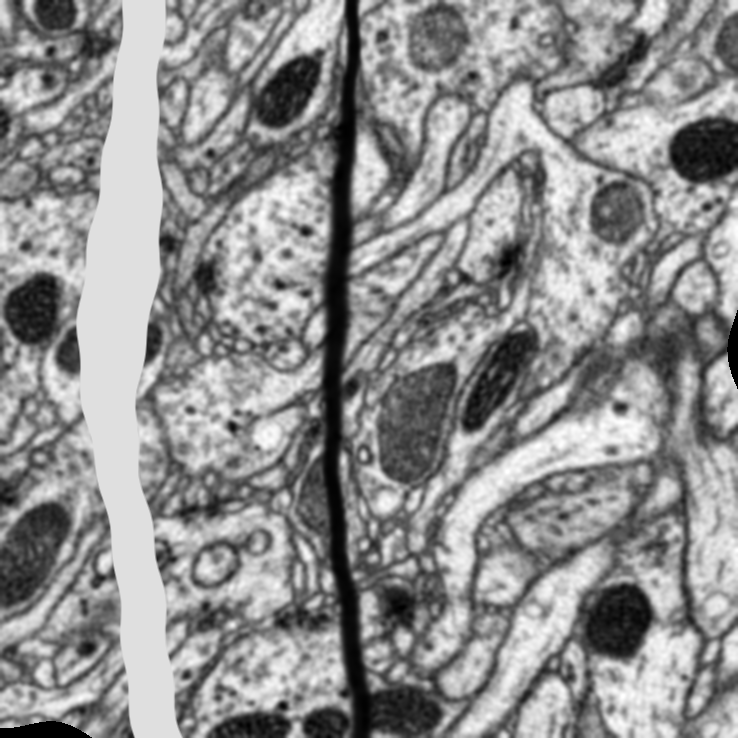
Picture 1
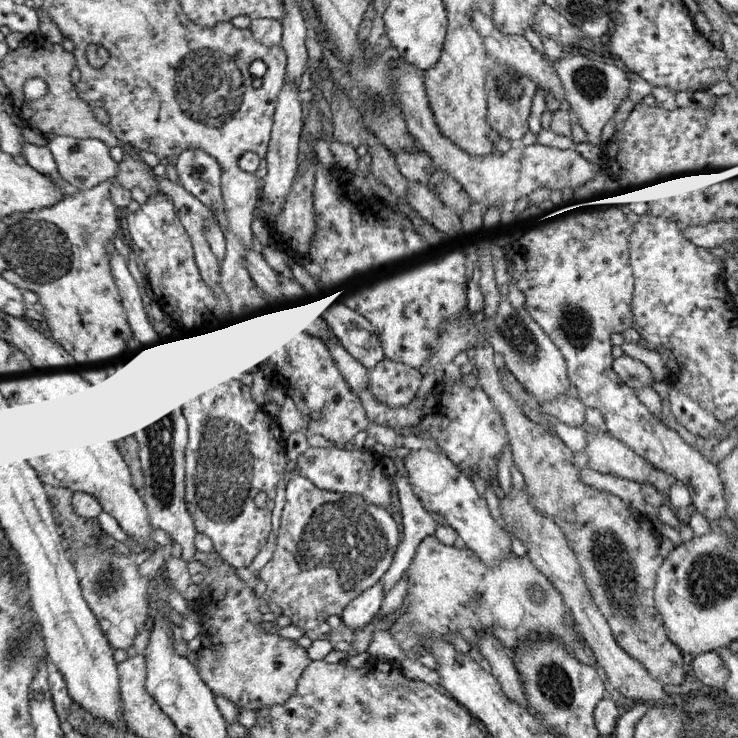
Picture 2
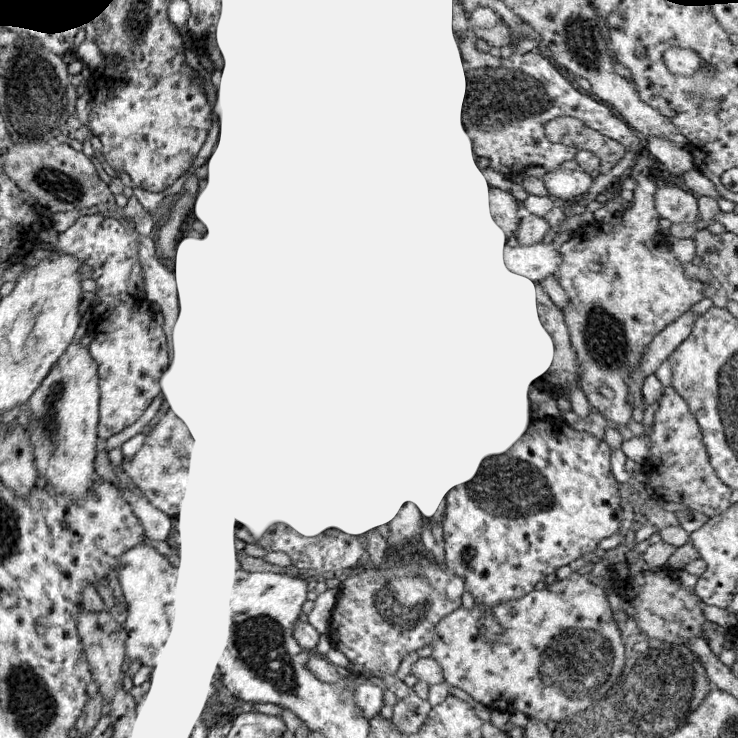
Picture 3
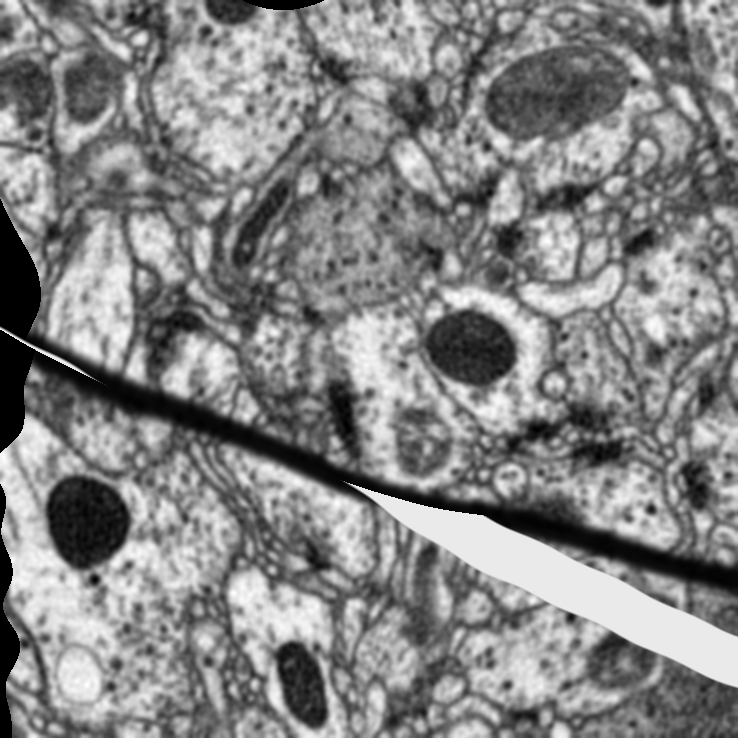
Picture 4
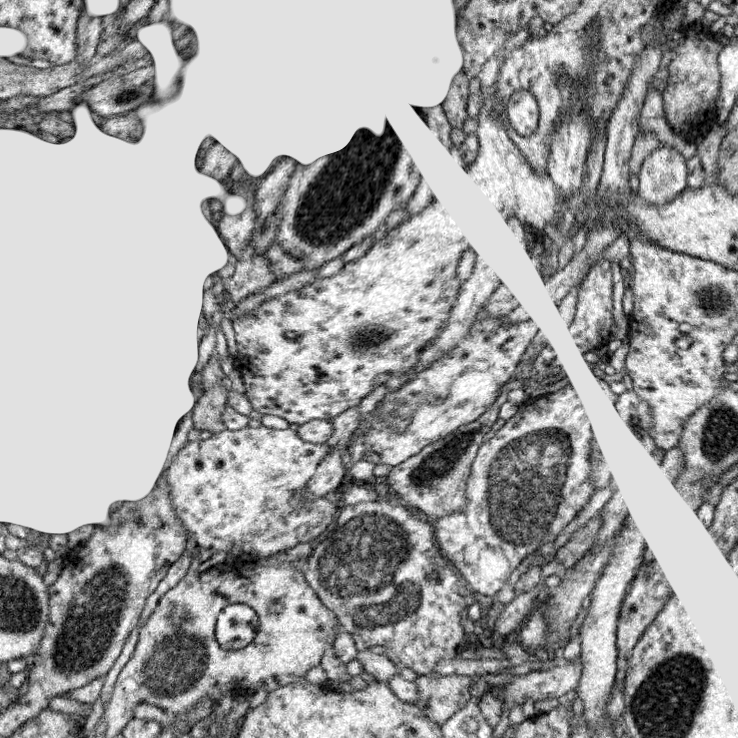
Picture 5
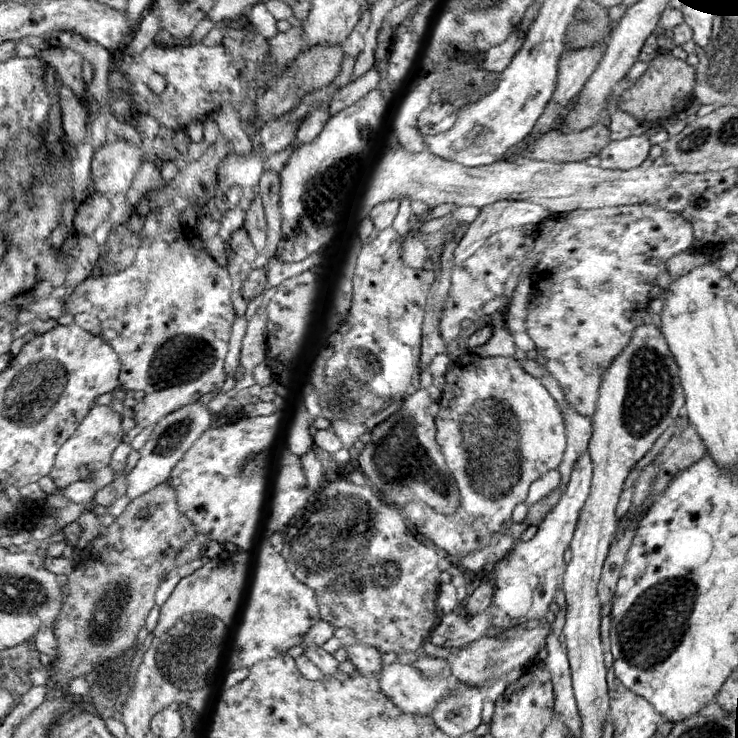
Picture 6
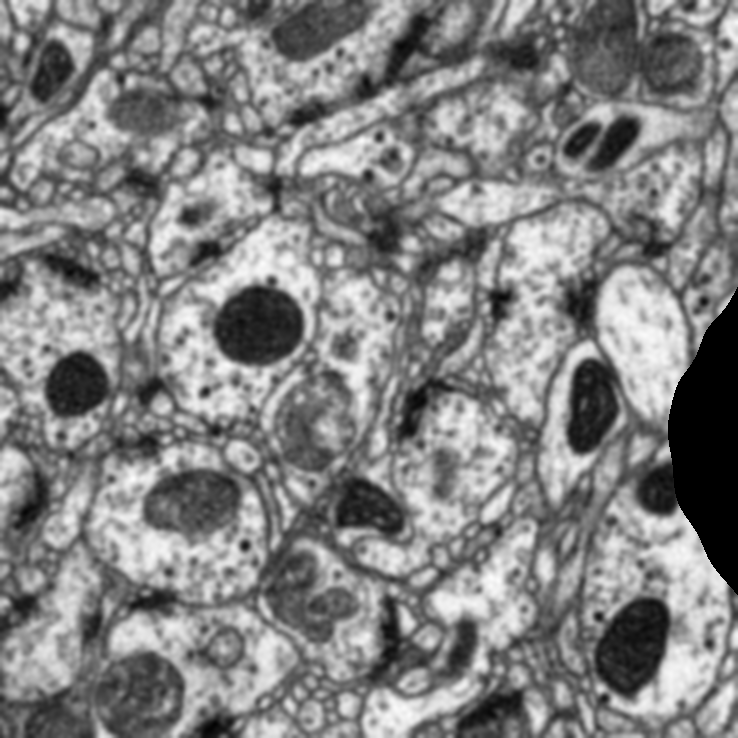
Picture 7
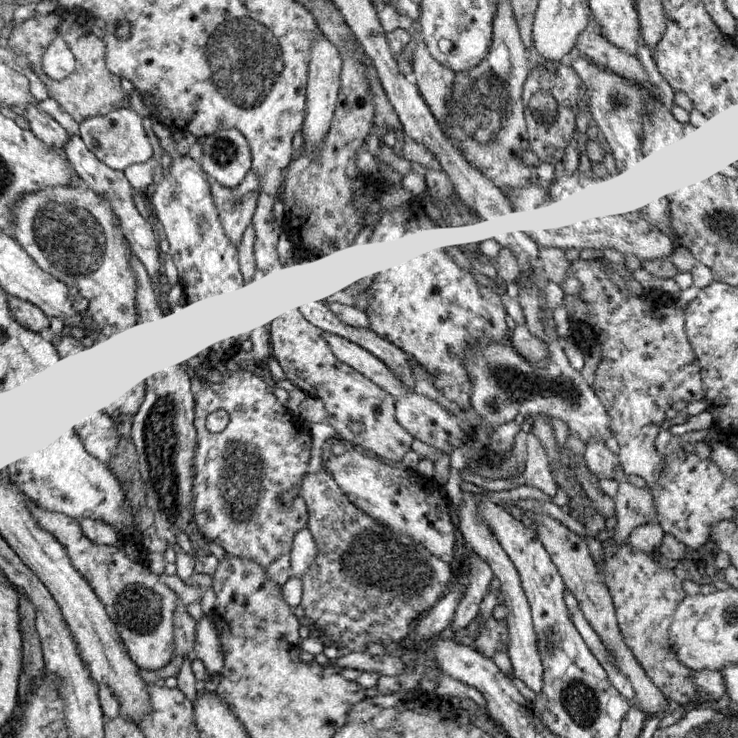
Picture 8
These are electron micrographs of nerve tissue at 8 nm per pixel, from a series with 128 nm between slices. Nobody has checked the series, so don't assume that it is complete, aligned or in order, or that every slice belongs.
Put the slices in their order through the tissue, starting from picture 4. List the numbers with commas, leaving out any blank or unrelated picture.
4, 3, 7, 6, 5, 1, 2, 8

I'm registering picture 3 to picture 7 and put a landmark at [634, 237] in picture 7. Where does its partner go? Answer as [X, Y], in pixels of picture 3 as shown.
[37, 263]

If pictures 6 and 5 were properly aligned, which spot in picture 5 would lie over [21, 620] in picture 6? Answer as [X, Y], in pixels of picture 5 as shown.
[3, 632]

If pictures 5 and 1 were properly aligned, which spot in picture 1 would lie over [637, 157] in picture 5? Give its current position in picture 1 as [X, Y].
[539, 93]

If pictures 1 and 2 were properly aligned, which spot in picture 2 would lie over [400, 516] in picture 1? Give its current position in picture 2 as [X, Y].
[217, 560]

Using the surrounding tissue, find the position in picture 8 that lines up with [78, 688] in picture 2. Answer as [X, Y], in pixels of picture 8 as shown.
[122, 715]

